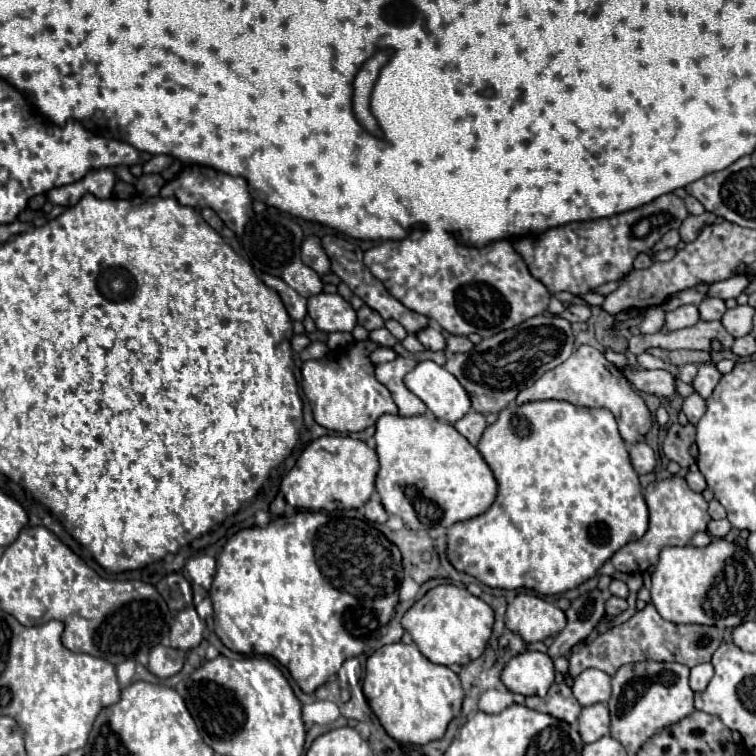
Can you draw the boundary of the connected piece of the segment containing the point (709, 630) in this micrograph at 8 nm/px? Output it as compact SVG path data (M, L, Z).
M647 604L641 612L635 612L627 622L609 628L591 642L579 642L571 648L569 656L569 676L577 678L587 668L597 668L613 676L621 666L645 660L657 662L681 662L689 668L711 662L715 648L723 642L723 630L717 626L697 626L697 624L673 624L655 612L653 604Z

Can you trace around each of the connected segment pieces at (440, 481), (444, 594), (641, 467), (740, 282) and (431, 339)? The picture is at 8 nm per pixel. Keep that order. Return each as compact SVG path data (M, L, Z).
M383 414L377 420L377 456L379 456L379 474L377 474L377 492L383 500L383 506L389 514L401 516L405 526L411 530L431 530L437 526L449 528L455 522L475 518L483 514L497 496L497 480L483 460L481 452L469 444L449 422L429 416L393 416Z
M441 584L431 588L421 600L417 600L401 620L403 628L411 634L421 654L435 664L469 664L477 660L493 630L493 610L481 598L473 596L465 588L453 584Z
M643 440L633 444L629 454L631 454L631 464L637 470L637 474L649 474L655 470L655 454Z
M733 276L729 280L721 280L721 282L713 282L707 290L707 296L715 296L715 298L721 298L721 300L729 300L729 298L737 298L745 288L747 288L749 280L747 276Z
M433 326L423 328L423 332L417 332L415 336L417 336L417 340L427 350L443 350L445 348L445 336L443 336L443 332L437 330L437 328L433 328Z

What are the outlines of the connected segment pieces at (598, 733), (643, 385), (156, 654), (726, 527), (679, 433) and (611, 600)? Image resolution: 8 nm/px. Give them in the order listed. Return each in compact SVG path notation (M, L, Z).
M605 704L585 706L579 714L579 734L585 744L609 734L609 712Z
M627 364L621 372L639 392L665 398L671 398L675 394L675 378L667 370L645 370L639 368L637 364Z
M157 644L149 654L147 668L149 668L149 672L153 672L159 678L169 678L183 668L183 658L185 658L185 652Z
M711 520L711 522L707 524L707 532L709 532L713 538L723 538L729 530L731 530L729 520Z
M671 424L667 438L663 442L663 452L669 460L677 462L681 468L689 468L695 460L689 454L689 446L695 442L695 426L693 424Z
M609 596L605 600L605 612L607 616L619 616L621 612L627 610L627 602L623 598L617 598L617 596Z

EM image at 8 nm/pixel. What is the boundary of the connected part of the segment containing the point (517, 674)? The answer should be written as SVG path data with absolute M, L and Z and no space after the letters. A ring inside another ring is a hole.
M523 652L515 656L501 674L507 690L523 696L545 696L553 678L553 660L545 652Z

